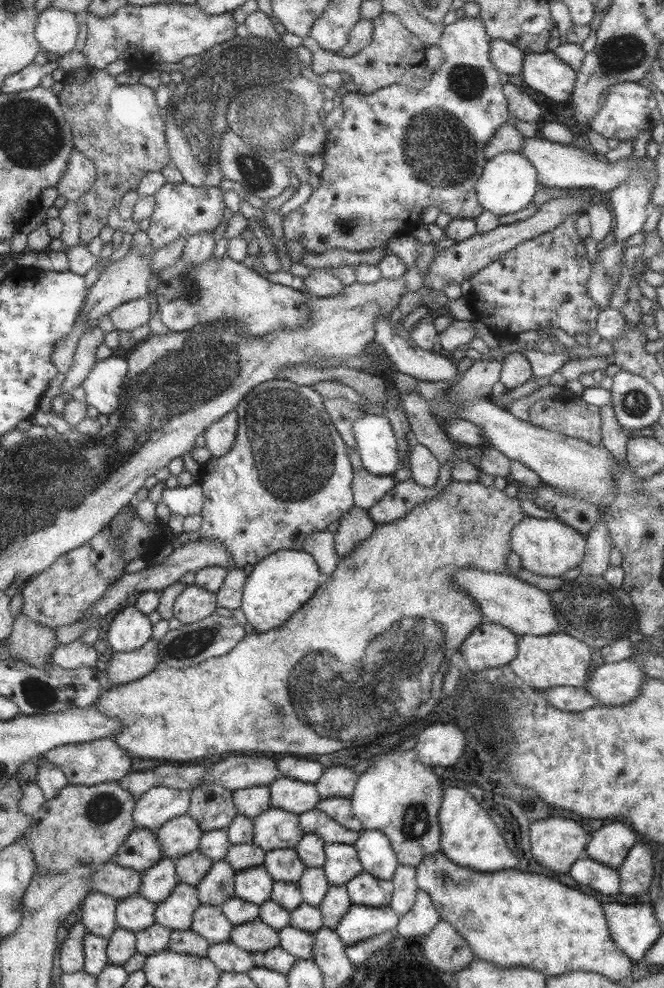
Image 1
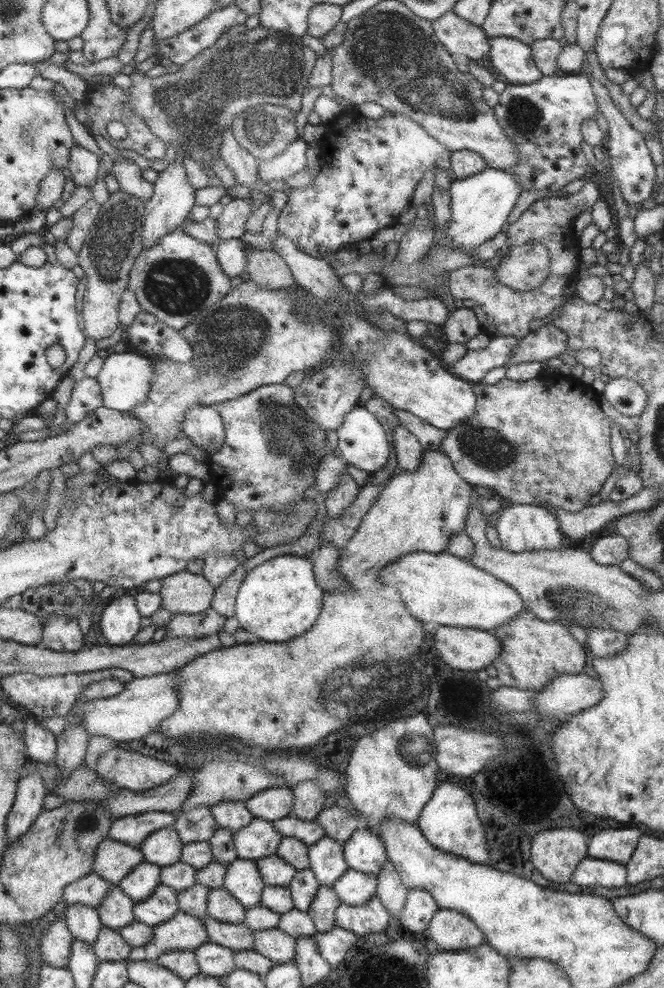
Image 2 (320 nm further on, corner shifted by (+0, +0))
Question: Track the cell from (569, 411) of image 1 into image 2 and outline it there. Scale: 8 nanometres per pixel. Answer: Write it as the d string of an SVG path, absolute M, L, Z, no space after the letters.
M541 373L531 380L502 378L495 384L474 383L475 416L466 424L446 430L441 449L467 484L484 486L494 491L505 504L548 504L567 512L586 507L587 498L597 494L605 478L613 472L613 456L609 450L609 420L599 409L597 394L591 386L581 384L569 375Z

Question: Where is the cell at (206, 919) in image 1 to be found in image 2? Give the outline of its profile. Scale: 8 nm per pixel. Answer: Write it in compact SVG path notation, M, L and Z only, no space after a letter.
M178 911L173 918L154 927L153 938L144 947L135 948L129 961L157 961L164 952L193 951L207 942L203 921L190 913Z

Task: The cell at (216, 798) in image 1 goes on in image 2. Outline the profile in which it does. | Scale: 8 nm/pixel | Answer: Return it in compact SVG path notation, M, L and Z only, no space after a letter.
M199 806L177 816L172 826L184 846L189 842L208 842L218 830L218 822L209 806Z

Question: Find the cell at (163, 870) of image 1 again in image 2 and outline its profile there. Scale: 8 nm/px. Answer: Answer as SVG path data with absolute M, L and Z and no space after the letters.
M145 860L122 880L120 888L135 903L145 902L154 895L161 883L160 868L158 864L151 864Z

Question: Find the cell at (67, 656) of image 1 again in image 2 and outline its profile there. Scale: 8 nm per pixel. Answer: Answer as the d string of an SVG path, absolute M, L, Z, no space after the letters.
M51 615L43 624L42 646L57 652L77 652L85 648L85 634L77 618Z

